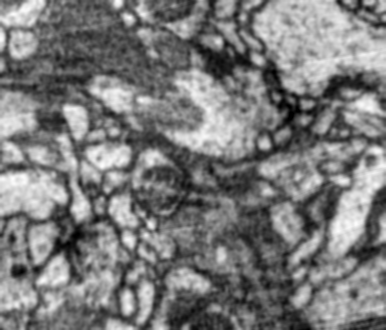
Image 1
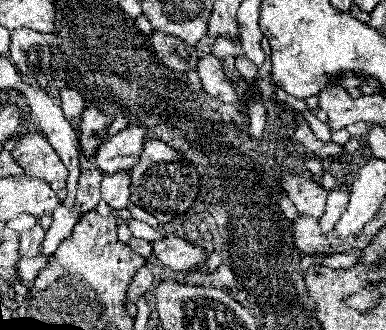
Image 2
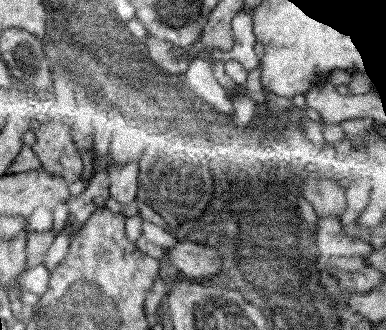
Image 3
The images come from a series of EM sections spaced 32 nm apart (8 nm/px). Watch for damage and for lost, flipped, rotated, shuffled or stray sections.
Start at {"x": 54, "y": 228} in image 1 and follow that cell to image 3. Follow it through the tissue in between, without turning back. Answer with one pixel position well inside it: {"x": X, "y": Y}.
{"x": 39, "y": 246}

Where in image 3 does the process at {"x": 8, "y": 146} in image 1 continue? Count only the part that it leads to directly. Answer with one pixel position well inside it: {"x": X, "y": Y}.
{"x": 26, "y": 161}

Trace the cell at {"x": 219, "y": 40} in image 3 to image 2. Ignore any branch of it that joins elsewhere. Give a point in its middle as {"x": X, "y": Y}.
{"x": 224, "y": 24}

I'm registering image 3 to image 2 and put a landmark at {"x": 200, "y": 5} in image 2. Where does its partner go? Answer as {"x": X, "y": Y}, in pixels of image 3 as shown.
{"x": 194, "y": 12}

